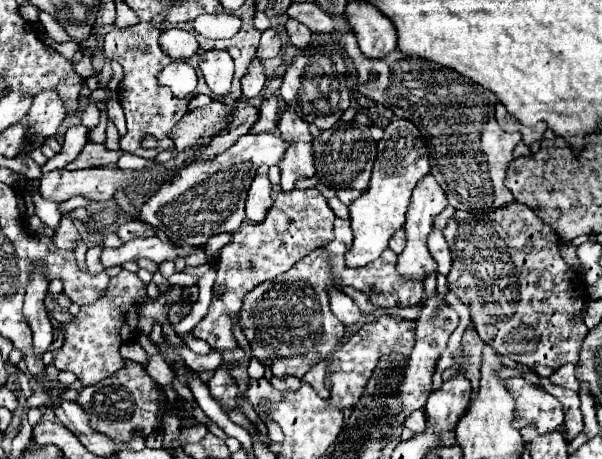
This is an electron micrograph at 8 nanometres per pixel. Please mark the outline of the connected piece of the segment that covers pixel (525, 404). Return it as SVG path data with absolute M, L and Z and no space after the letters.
M508 378L506 386L516 398L516 428L534 422L538 432L552 432L564 422L562 406L552 394L544 392L532 382L526 382L524 378Z

